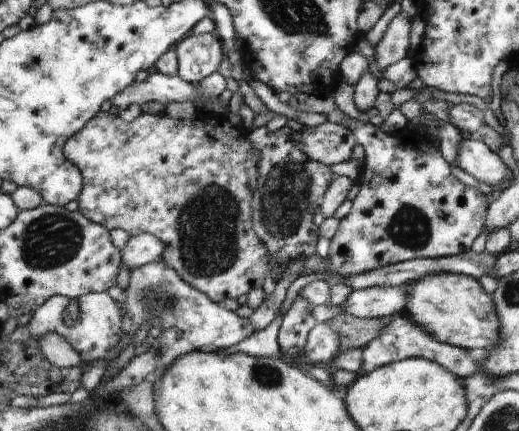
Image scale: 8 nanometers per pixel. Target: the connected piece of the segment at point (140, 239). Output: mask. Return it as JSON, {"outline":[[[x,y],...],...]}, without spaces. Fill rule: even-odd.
{"outline":[[[140,233],[129,238],[127,245],[123,248],[124,265],[131,272],[148,263],[159,261],[164,249],[163,242],[157,236]]]}

